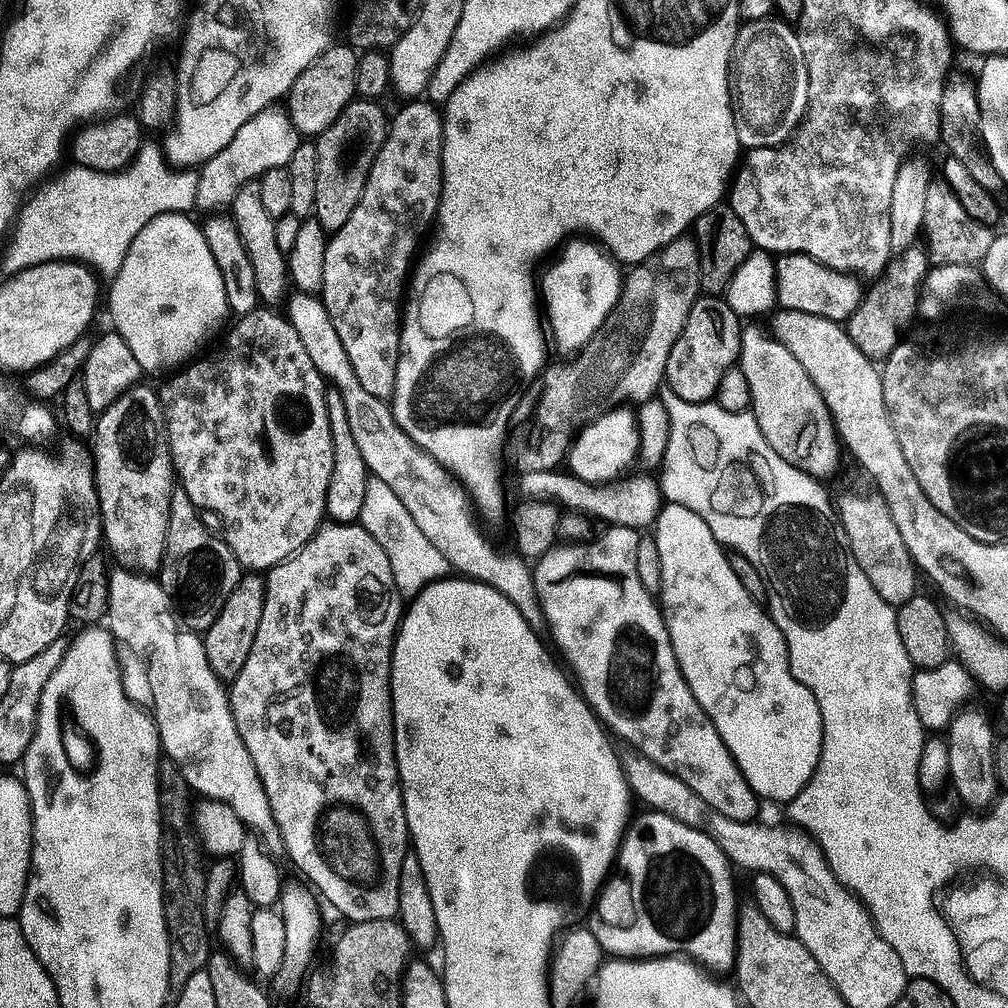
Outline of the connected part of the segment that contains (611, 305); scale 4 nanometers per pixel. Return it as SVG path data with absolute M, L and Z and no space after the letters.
M588 238L565 243L555 260L556 265L545 274L544 280L542 276L542 300L548 303L546 324L554 344L556 339L562 351L580 354L595 336L600 335L613 310L620 305L626 276L616 257Z

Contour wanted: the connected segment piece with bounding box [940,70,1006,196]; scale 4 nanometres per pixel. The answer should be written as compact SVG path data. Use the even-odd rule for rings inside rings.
M959 70L953 71L944 86L940 107L941 143L945 144L951 159L961 162L977 183L981 183L984 190L992 195L1000 196L1006 190L1006 185L989 156L981 124L982 114L977 81Z

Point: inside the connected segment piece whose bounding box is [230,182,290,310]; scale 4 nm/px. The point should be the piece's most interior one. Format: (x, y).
(258, 227)

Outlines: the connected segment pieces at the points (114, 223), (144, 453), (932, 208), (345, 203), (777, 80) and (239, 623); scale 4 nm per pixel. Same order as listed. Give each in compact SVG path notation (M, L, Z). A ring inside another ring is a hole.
M146 140L136 155L135 162L123 172L98 172L75 167L64 176L55 177L37 189L37 192L21 209L4 268L8 274L25 272L38 265L79 262L92 267L97 273L115 277L125 264L126 254L134 239L154 220L167 215L185 215L196 208L200 175L193 169L173 170L168 163L163 147L157 142Z
M154 387L131 388L114 406L99 413L94 441L94 475L96 493L100 495L100 518L102 536L112 547L112 552L121 560L125 569L141 574L156 574L163 569L164 551L168 545L168 527L172 509L172 493L177 487L176 469L172 467L172 451L168 445L165 428L164 404Z
M943 178L933 179L927 191L926 216L922 233L926 241L928 256L933 265L946 266L980 266L986 254L990 254L990 246L994 246L997 233L993 225L983 224L978 218L972 218L966 206L958 200L958 194L950 190Z
M356 98L329 129L315 141L318 150L318 202L315 219L320 221L325 232L335 234L350 222L362 194L366 194L366 182L374 162L386 146L390 127L389 113L384 113L383 103L376 100Z
M781 18L741 23L730 58L728 85L741 149L785 144L808 113L810 78L799 31Z
M257 573L245 575L234 594L226 602L226 607L222 610L217 622L214 622L214 626L204 634L203 642L206 646L207 660L214 672L225 682L235 680L241 673L254 648L254 641L262 622L262 612L265 609L266 588L267 581L261 575Z

